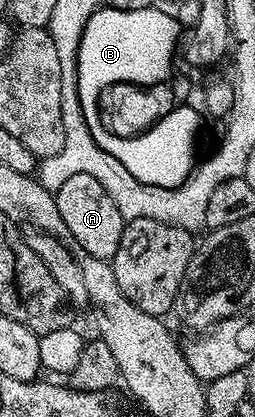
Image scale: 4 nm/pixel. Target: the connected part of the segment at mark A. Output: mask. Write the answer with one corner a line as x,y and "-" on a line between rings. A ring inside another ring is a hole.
79,173
70,175
60,189
55,190
58,203
58,215
62,215
62,223
66,223
69,238
77,241
79,252
94,255
94,259
111,262
118,251
118,243
122,239
122,231
126,224
122,211
118,211
118,203
110,199
106,187
94,179
94,175

